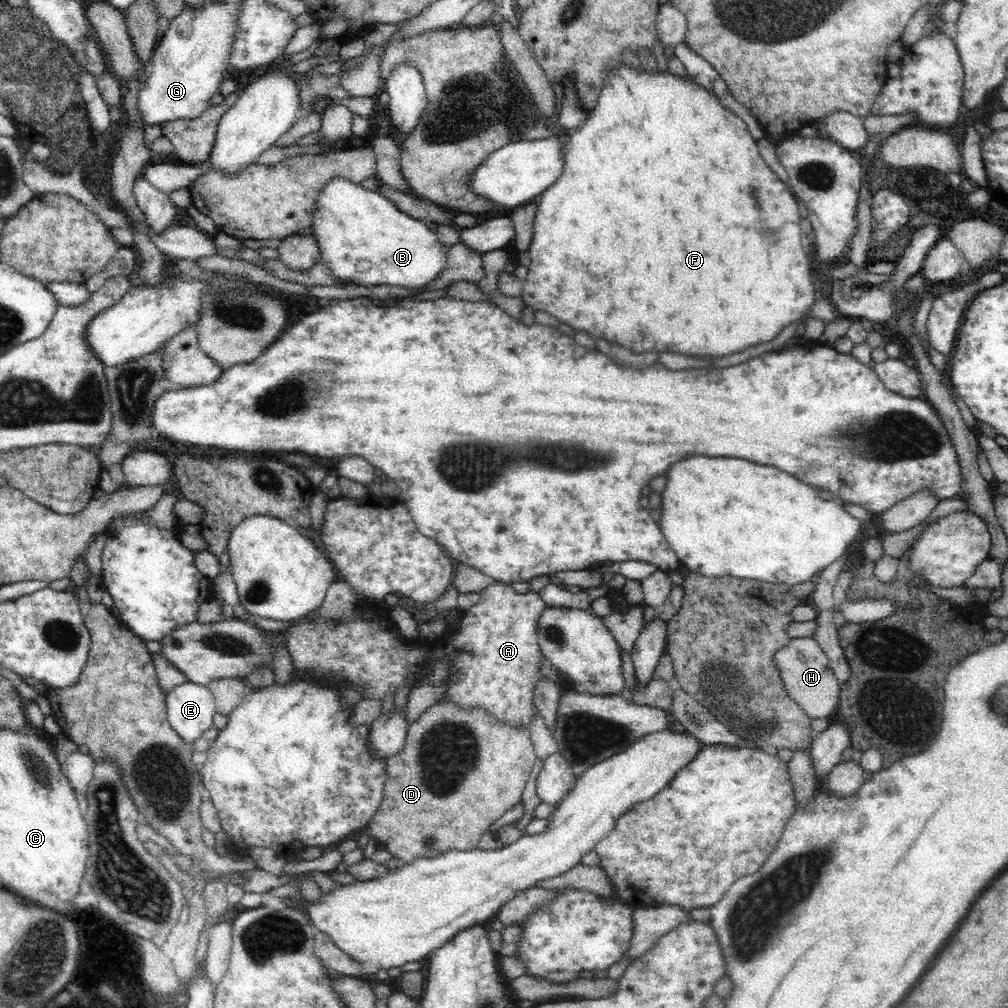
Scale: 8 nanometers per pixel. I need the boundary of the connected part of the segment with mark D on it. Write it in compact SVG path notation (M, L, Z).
M456 701L433 703L412 724L409 724L403 749L398 754L391 755L390 758L385 760L387 767L384 796L382 796L382 803L376 810L376 814L368 821L366 826L368 834L374 840L377 840L378 846L390 853L392 858L397 858L402 862L411 862L412 859L422 856L438 856L450 850L468 851L478 849L482 835L489 832L490 826L522 801L522 794L534 768L536 757L531 736L524 726L517 726L517 723L514 722L503 722L500 718L494 718L493 714L489 714L489 711L482 710L478 706L457 706Z

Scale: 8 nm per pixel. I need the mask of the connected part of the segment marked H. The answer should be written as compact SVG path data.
M810 636L792 639L788 645L779 648L772 657L775 669L779 672L786 694L809 716L832 718L841 697L841 686L829 665L829 658L820 645Z

